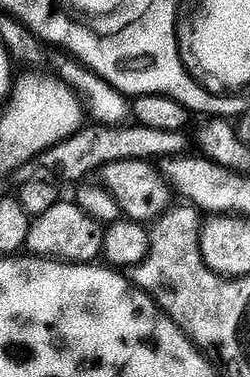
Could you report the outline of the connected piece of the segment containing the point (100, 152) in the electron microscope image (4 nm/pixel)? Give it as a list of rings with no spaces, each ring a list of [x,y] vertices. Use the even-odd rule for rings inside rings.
[[[104,125],[90,126],[89,140],[81,143],[80,134],[73,135],[64,143],[49,148],[53,155],[54,172],[59,173],[62,180],[81,179],[88,171],[104,168],[106,163],[143,159],[146,161],[162,161],[180,156],[186,149],[182,132],[163,133],[159,129],[147,129],[140,125],[122,125],[120,127],[106,127]],[[65,178],[65,179],[64,179]]]

